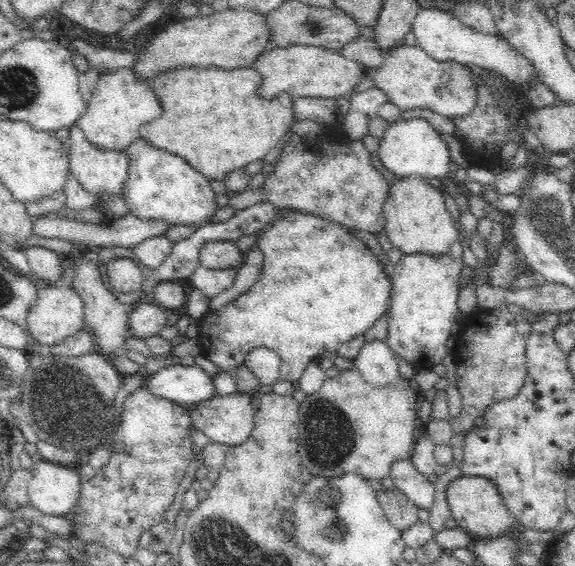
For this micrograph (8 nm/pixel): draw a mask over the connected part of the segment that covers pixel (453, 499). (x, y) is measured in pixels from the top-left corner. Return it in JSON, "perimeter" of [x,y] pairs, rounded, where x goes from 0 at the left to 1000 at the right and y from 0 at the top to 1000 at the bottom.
{"perimeter":[[[802,841],[790,846],[776,871],[784,915],[797,922],[797,933],[810,936],[821,949],[861,951],[903,938],[890,906],[877,894],[863,857],[845,843]]]}

